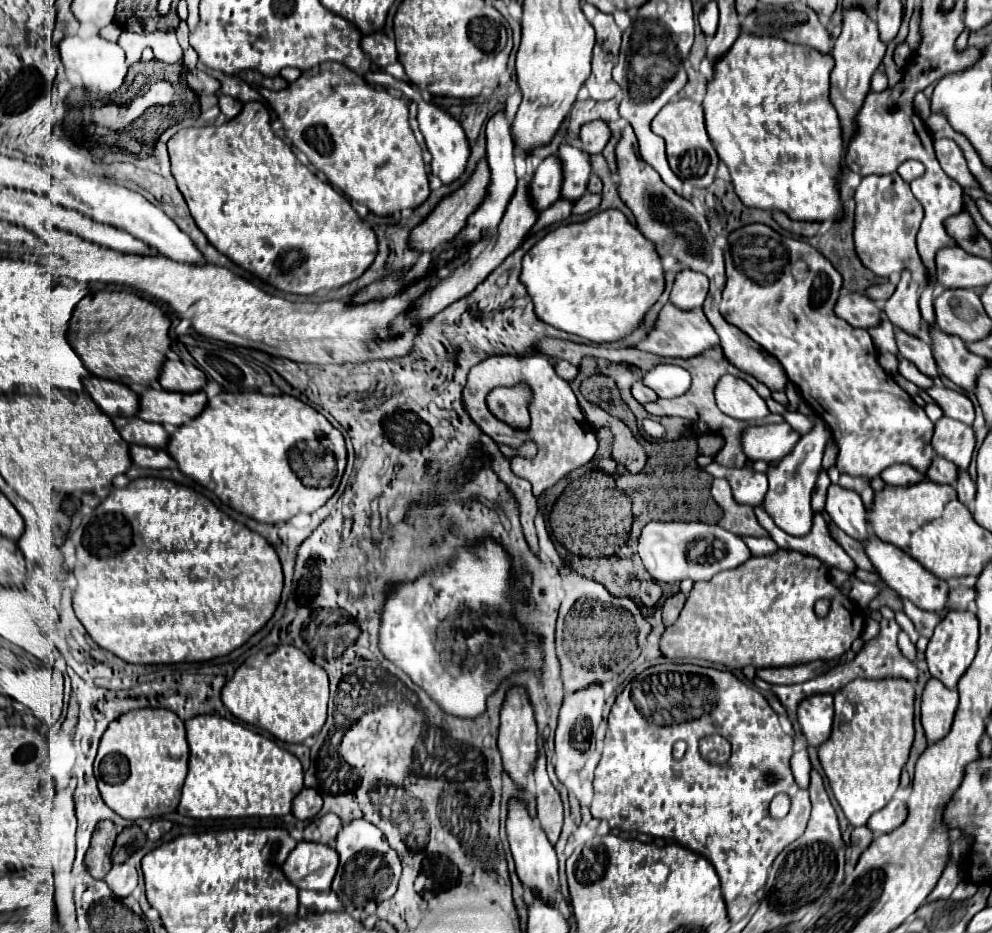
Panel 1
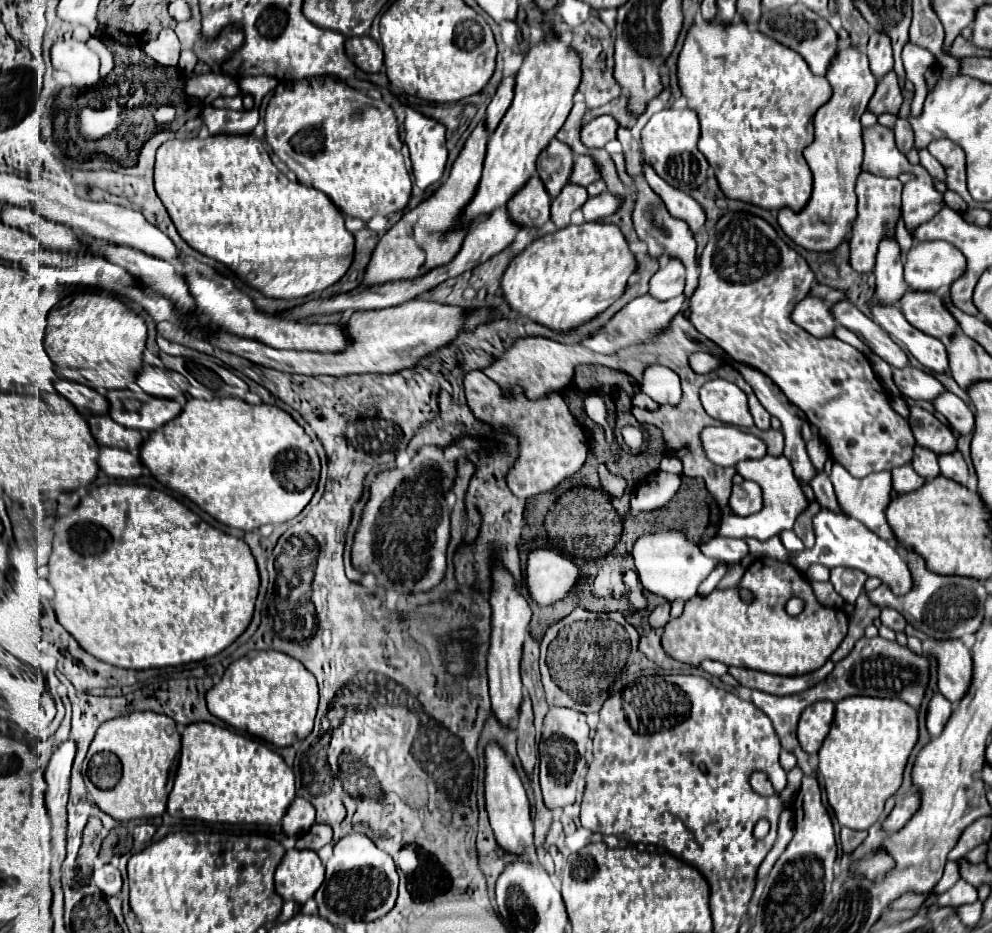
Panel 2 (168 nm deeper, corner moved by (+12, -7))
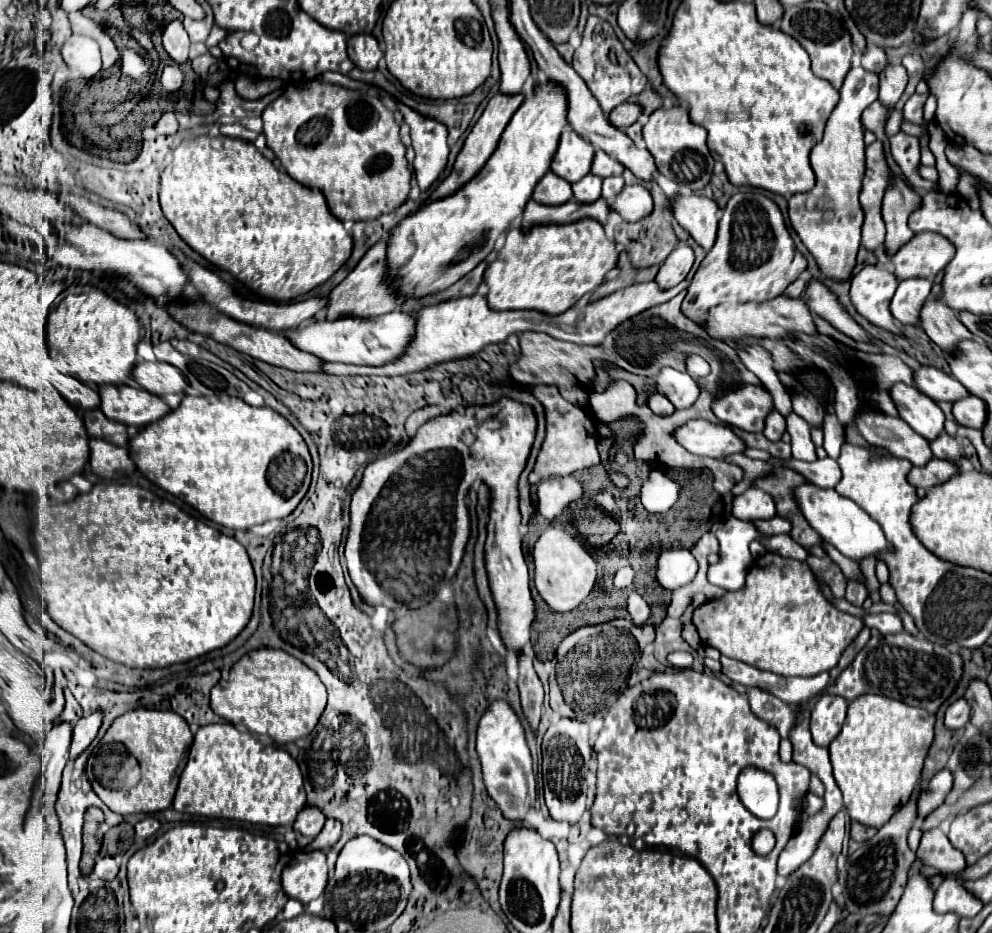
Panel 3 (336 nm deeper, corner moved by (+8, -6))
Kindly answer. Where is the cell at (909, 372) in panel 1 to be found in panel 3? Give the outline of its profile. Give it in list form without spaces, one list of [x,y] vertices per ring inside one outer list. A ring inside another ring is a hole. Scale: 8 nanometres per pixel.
[[[920,366],[918,370],[914,370],[914,384],[920,392],[936,402],[958,402],[970,396],[970,392],[956,378],[950,378],[948,374],[932,366]]]

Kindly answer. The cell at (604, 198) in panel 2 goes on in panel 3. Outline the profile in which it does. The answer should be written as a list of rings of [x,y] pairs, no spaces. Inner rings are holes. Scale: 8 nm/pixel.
[[[636,182],[634,186],[626,186],[618,200],[612,202],[614,210],[628,222],[638,222],[652,212],[652,196],[648,188],[642,182]]]

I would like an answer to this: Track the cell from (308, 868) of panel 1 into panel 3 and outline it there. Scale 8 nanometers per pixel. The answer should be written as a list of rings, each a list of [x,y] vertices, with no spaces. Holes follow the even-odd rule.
[[[322,850],[298,852],[282,872],[282,886],[290,898],[308,904],[310,900],[322,896],[326,878],[328,866]]]

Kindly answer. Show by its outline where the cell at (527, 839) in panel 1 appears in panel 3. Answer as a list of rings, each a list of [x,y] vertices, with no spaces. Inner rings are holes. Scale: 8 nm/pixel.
[[[494,700],[484,710],[476,730],[476,752],[482,762],[482,774],[488,794],[494,798],[498,808],[502,808],[506,816],[510,816],[510,820],[522,820],[536,800],[534,772],[522,720],[508,700]]]

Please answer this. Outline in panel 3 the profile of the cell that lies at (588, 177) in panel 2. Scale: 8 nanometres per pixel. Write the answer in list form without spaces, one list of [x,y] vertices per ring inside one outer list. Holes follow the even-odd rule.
[[[596,150],[592,172],[594,172],[596,176],[602,176],[602,178],[608,178],[608,176],[622,176],[624,166],[618,164],[614,158],[610,158],[606,152]]]

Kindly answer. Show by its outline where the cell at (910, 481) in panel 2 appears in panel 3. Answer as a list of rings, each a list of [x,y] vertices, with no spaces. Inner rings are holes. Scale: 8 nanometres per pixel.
[[[932,458],[930,464],[922,466],[922,468],[912,468],[910,474],[908,474],[908,482],[916,488],[932,488],[932,486],[938,486],[938,484],[944,484],[948,478],[952,478],[954,474],[958,474],[962,470],[960,464],[956,462],[950,462],[950,460],[938,460],[938,458]]]

